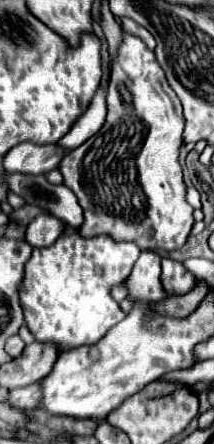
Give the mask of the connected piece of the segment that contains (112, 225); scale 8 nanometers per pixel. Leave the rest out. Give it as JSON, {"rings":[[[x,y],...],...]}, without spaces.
{"rings":[[[122,33],[122,43],[112,61],[106,123],[84,145],[70,151],[64,157],[64,165],[60,165],[64,185],[74,191],[84,209],[86,221],[80,229],[80,235],[110,235],[114,241],[132,241],[140,249],[164,251],[176,251],[186,243],[194,225],[194,217],[192,205],[186,201],[186,183],[178,163],[182,131],[184,115],[180,99],[168,85],[154,51],[150,51],[140,37]]]}

